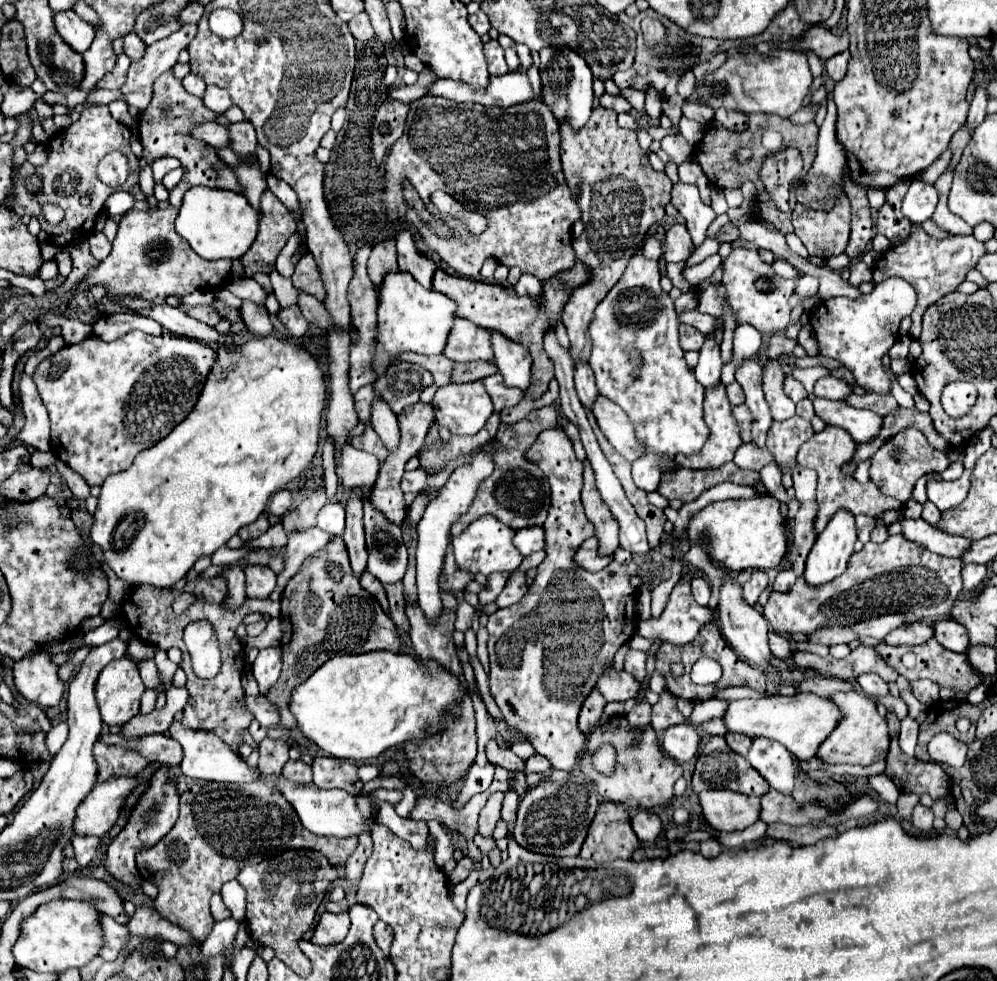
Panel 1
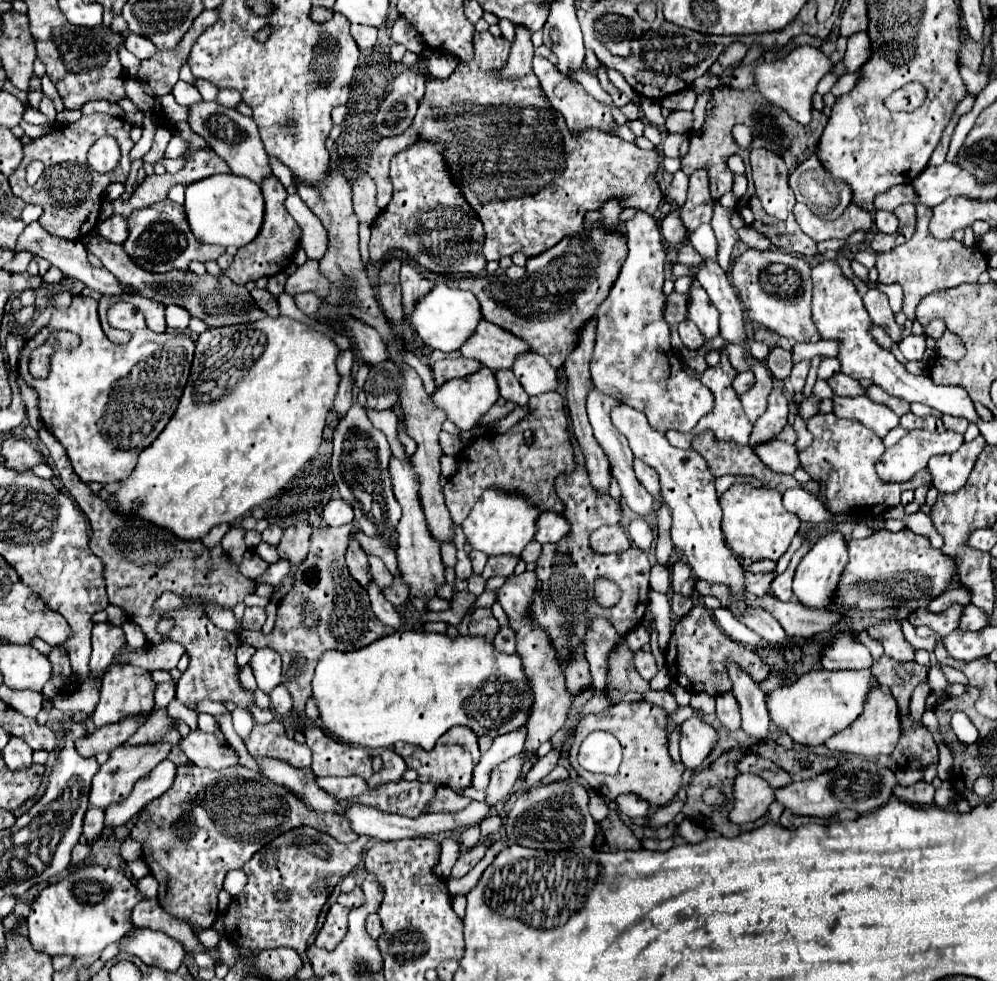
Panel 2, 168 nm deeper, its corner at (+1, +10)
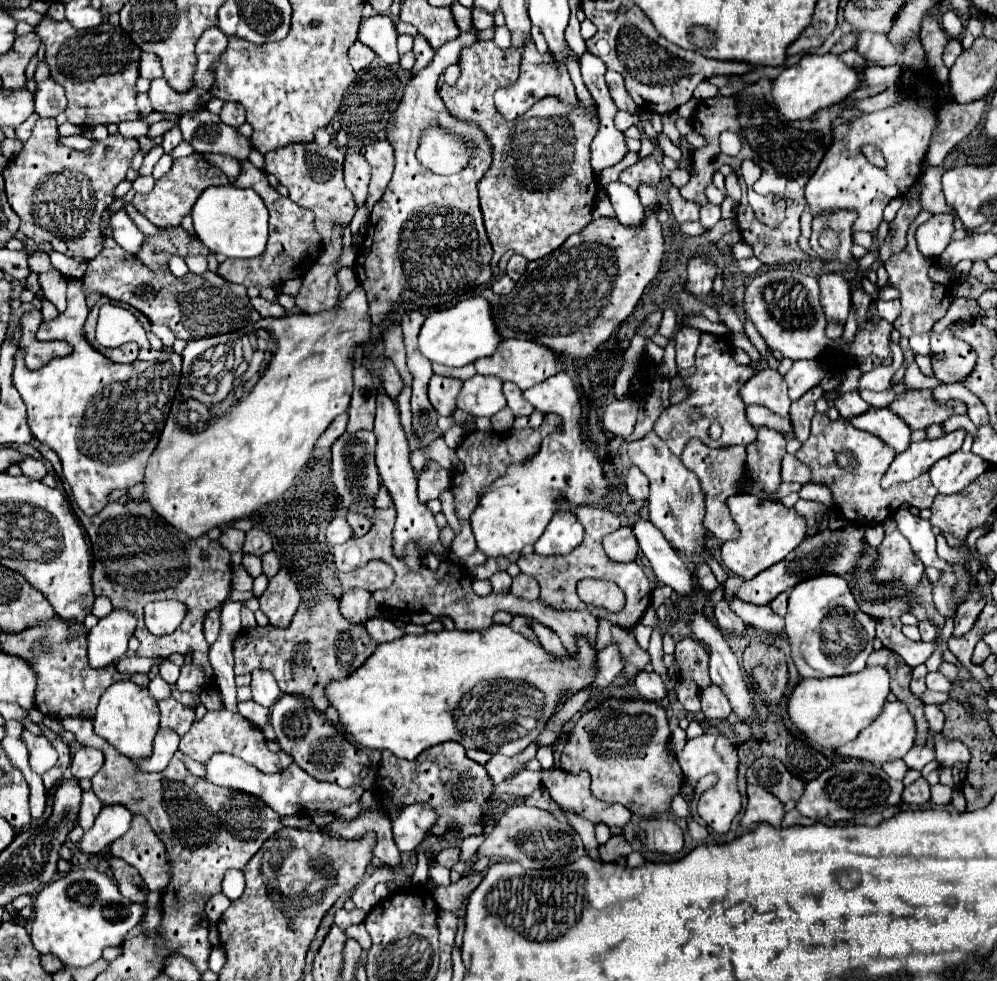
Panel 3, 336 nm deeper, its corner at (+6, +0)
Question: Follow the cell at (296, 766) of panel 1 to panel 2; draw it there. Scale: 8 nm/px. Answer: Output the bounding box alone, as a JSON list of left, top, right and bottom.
[244,720,310,768]

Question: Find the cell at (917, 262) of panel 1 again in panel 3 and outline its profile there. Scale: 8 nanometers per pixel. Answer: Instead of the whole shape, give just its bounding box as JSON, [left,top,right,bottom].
[885,210,955,336]

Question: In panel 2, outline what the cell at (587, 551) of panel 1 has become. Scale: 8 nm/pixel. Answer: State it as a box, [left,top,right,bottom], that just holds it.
[590,524,632,554]

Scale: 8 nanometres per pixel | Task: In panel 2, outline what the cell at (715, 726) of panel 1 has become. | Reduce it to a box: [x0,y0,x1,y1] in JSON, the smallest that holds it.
[690,694,714,716]

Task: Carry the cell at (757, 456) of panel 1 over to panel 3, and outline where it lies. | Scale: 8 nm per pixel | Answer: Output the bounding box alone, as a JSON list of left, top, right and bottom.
[781,454,811,484]

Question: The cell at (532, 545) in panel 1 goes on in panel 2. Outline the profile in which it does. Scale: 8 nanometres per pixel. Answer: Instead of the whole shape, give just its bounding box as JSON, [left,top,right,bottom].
[534,512,570,544]

